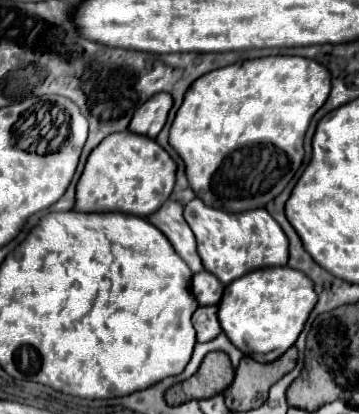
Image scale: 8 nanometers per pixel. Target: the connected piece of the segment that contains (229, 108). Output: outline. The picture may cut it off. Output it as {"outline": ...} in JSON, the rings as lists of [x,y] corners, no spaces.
{"outline":[[[271,55],[239,61],[197,79],[185,93],[169,143],[185,161],[195,195],[223,211],[265,207],[295,177],[303,163],[303,137],[311,117],[327,101],[331,73],[317,61]]]}

